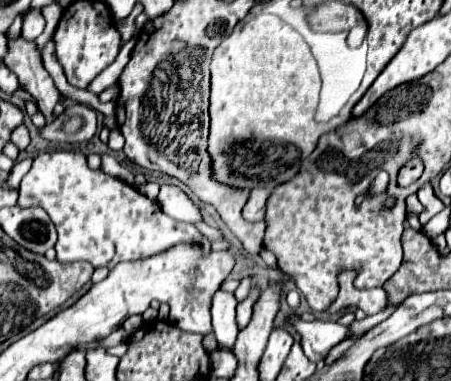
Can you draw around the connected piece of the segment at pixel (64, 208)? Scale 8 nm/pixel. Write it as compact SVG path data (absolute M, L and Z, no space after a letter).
M56 150L56 152L42 152L40 156L36 156L30 172L20 182L18 206L20 208L40 206L48 212L48 216L54 222L56 232L58 232L58 242L56 242L56 260L58 262L86 260L94 268L106 266L108 270L112 270L118 262L146 260L154 254L166 252L168 248L174 248L184 242L200 244L200 248L204 248L204 254L210 252L210 240L194 224L172 220L168 214L162 212L158 202L140 194L134 186L128 186L122 180L112 178L102 170L92 170L86 164L86 156L82 152Z

